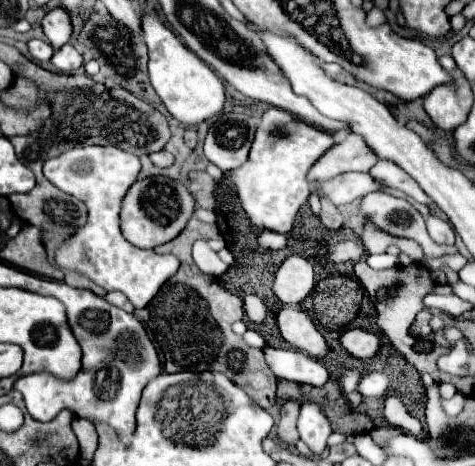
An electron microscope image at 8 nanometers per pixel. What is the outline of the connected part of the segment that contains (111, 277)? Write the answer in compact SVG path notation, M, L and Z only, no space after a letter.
M74 147L60 157L46 163L46 177L62 191L78 197L86 203L88 221L82 229L76 229L54 253L58 267L74 269L86 275L106 291L122 291L136 309L142 309L158 293L166 279L170 279L180 261L174 255L158 255L130 245L120 231L122 197L128 187L136 183L140 173L140 159L118 147Z

